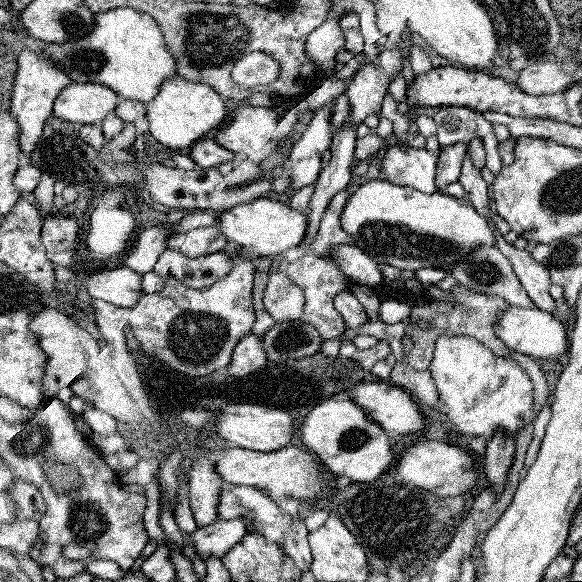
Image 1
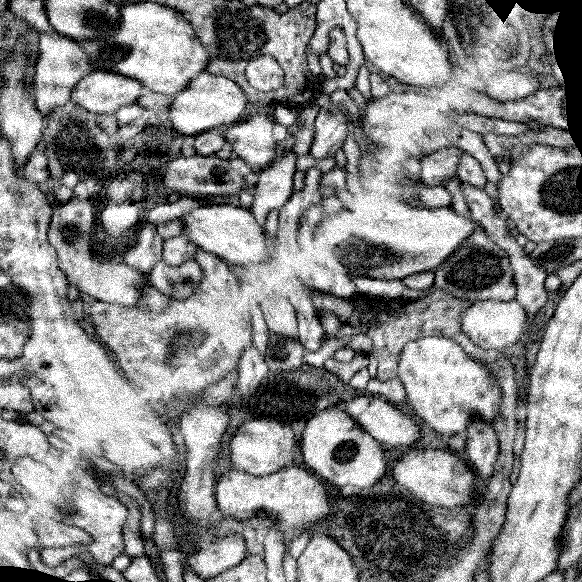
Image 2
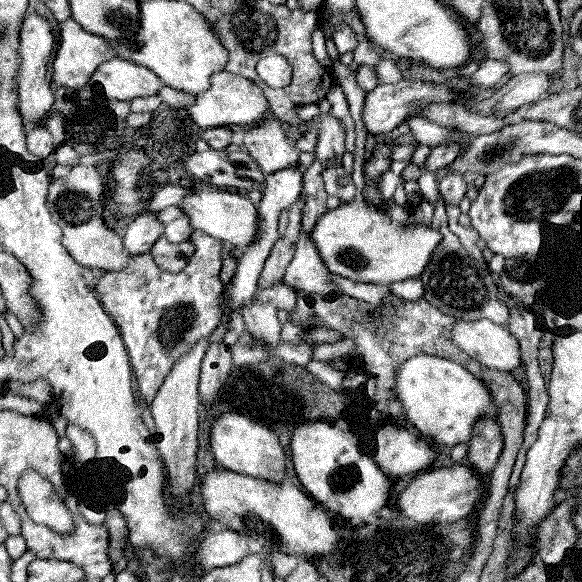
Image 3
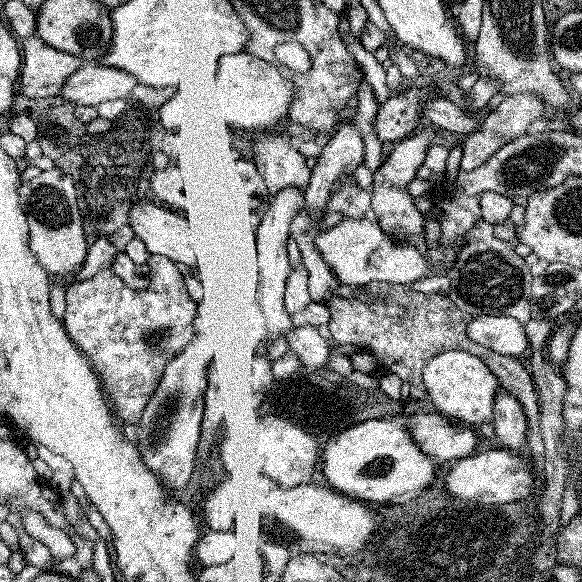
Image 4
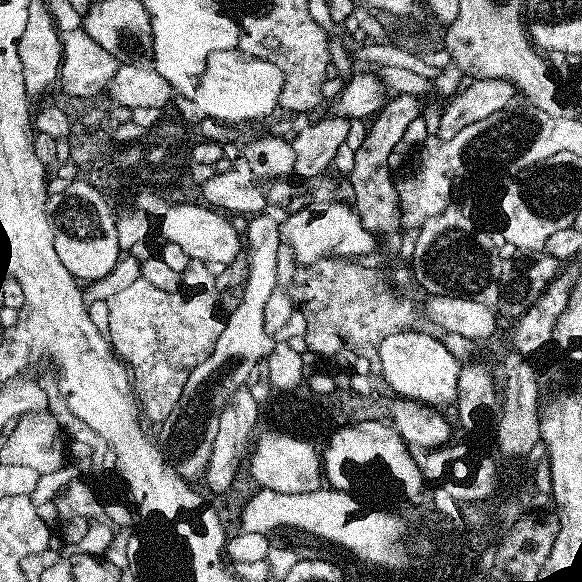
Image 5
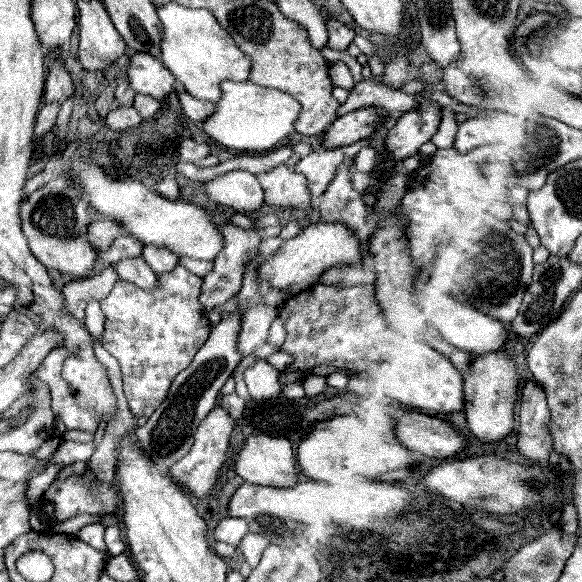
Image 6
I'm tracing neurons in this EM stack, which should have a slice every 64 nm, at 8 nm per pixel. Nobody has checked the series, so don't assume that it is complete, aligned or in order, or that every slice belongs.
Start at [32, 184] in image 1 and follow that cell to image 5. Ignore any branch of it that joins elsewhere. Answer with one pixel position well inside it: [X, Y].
[45, 148]

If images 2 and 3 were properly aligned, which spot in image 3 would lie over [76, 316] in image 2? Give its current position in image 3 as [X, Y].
[90, 293]

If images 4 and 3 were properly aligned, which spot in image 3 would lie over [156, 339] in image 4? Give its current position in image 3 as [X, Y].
[171, 325]

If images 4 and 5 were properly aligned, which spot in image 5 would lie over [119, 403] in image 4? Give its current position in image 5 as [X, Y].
[151, 405]

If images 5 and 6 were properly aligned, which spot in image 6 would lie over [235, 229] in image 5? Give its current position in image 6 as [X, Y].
[228, 226]

